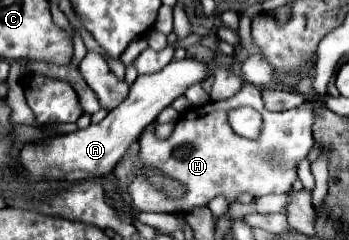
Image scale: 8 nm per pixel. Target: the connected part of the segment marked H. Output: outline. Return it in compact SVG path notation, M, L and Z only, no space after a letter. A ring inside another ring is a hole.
M245 84L239 94L233 98L227 98L223 102L209 102L197 108L189 108L179 122L175 124L175 130L169 138L157 138L155 136L155 122L143 130L139 136L141 142L141 162L147 168L157 168L179 182L187 186L187 194L179 202L171 202L169 198L163 198L149 182L135 180L129 186L129 194L133 200L135 210L139 212L167 212L167 214L187 214L193 208L207 206L215 196L225 196L225 200L237 202L237 198L243 192L249 192L253 198L265 196L265 194L287 194L297 180L297 164L307 158L309 150L313 148L313 114L315 114L315 100L301 104L299 108L291 108L285 112L269 112L263 106L261 90L253 84ZM239 106L251 106L261 116L265 126L261 128L261 134L257 140L247 140L243 136L237 136L229 122L227 112L231 108Z

